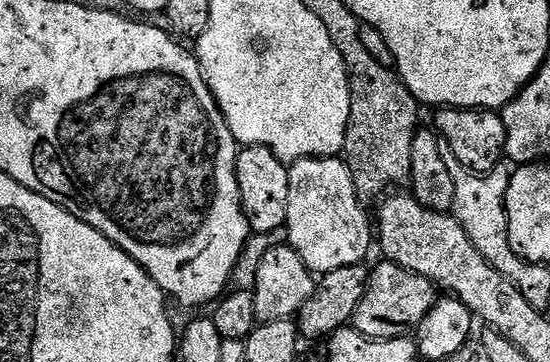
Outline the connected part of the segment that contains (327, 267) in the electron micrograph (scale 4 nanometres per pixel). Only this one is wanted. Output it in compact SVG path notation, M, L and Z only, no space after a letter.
M306 158L289 167L285 218L285 226L289 229L288 246L303 257L310 271L322 276L347 265L366 262L365 254L375 243L375 231L360 201L352 168L342 158Z

